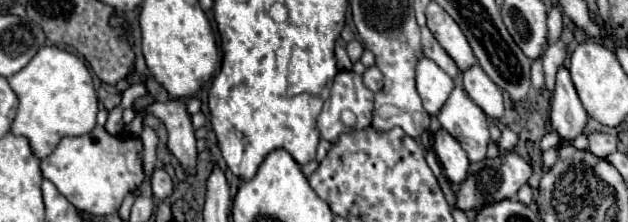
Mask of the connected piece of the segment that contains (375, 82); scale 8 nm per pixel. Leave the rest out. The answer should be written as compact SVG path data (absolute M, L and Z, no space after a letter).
M375 65L369 67L369 69L363 73L363 81L365 81L365 85L367 85L373 93L377 93L377 91L383 89L383 75L381 75L381 71L379 71Z

